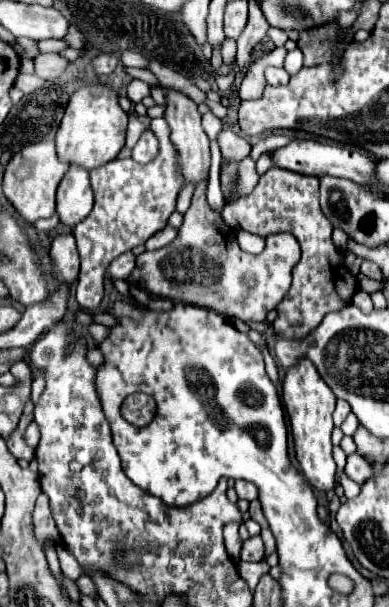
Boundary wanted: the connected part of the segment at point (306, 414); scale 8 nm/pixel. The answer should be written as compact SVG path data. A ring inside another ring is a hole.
M302 360L296 368L290 368L282 386L282 400L290 416L290 428L294 438L294 452L302 474L308 478L310 486L318 486L320 492L328 492L336 486L336 462L332 458L332 414L336 408L336 396L328 384L320 378L310 360Z

